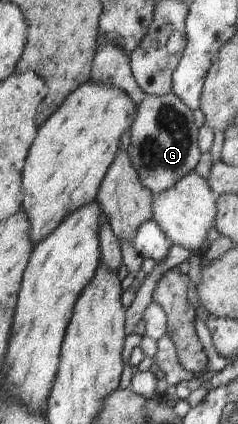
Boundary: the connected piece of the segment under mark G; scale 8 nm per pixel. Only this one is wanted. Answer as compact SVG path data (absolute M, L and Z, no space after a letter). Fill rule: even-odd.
M172 91L164 96L146 94L145 99L136 105L131 127L131 143L128 156L135 168L143 187L160 194L174 186L181 177L195 169L199 163L201 150L197 146L198 127L193 122L193 110L190 110Z

